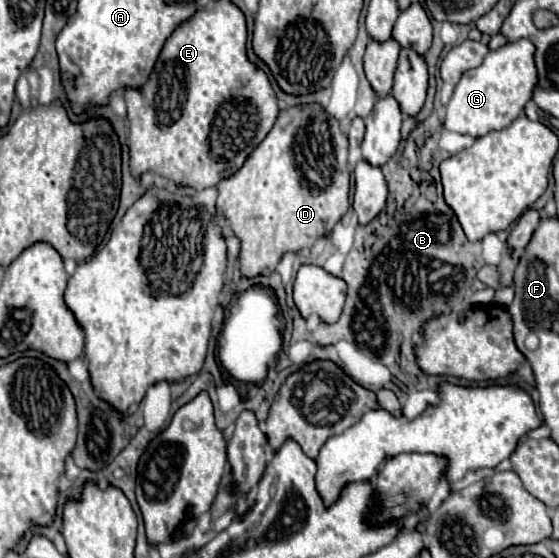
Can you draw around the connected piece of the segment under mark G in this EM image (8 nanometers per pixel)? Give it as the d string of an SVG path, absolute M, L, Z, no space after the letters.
M518 39L490 51L480 67L462 75L450 103L446 105L444 127L448 131L482 137L494 129L504 129L518 119L524 113L526 103L532 99L538 83L534 53L536 47L530 39Z

